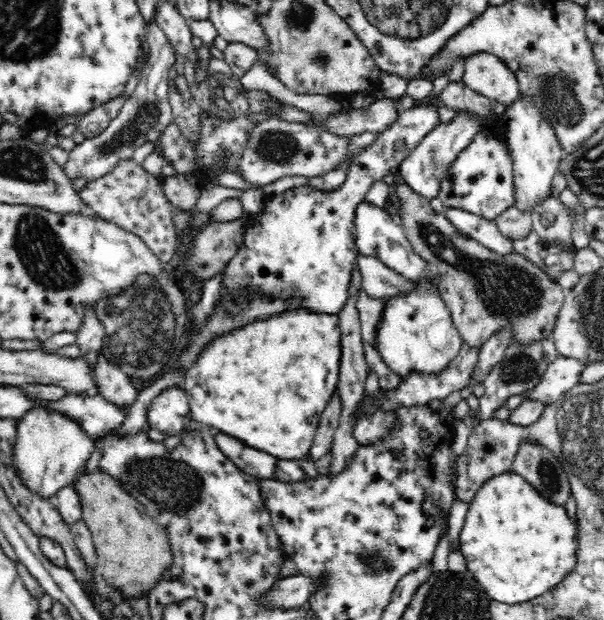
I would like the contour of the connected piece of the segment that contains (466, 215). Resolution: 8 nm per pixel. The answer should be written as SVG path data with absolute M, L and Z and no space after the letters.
M448 207L444 213L459 232L478 240L485 248L499 254L514 251L512 239L499 231L494 220L487 220L462 208Z

